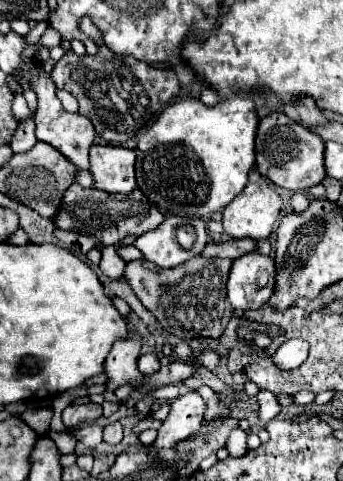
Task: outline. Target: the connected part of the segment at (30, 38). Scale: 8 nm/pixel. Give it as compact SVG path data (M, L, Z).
M41 21L35 29L31 29L23 39L25 39L25 45L35 45L39 39L41 39L41 35L45 33L45 29L47 29L47 21Z

